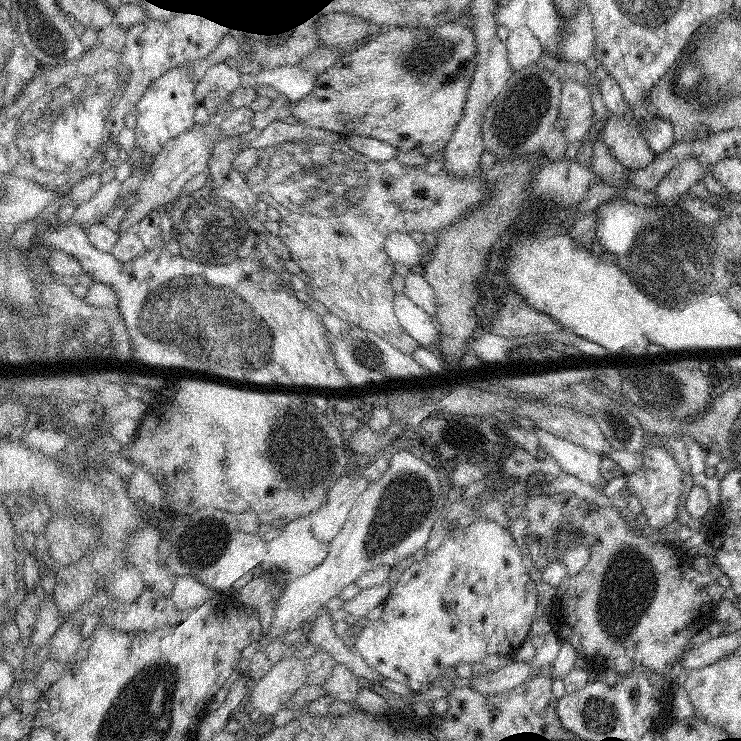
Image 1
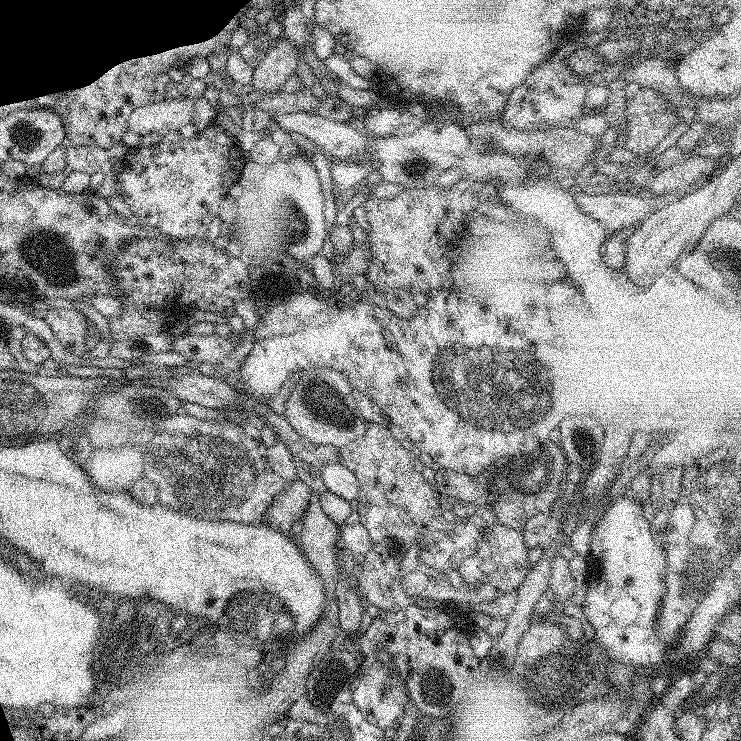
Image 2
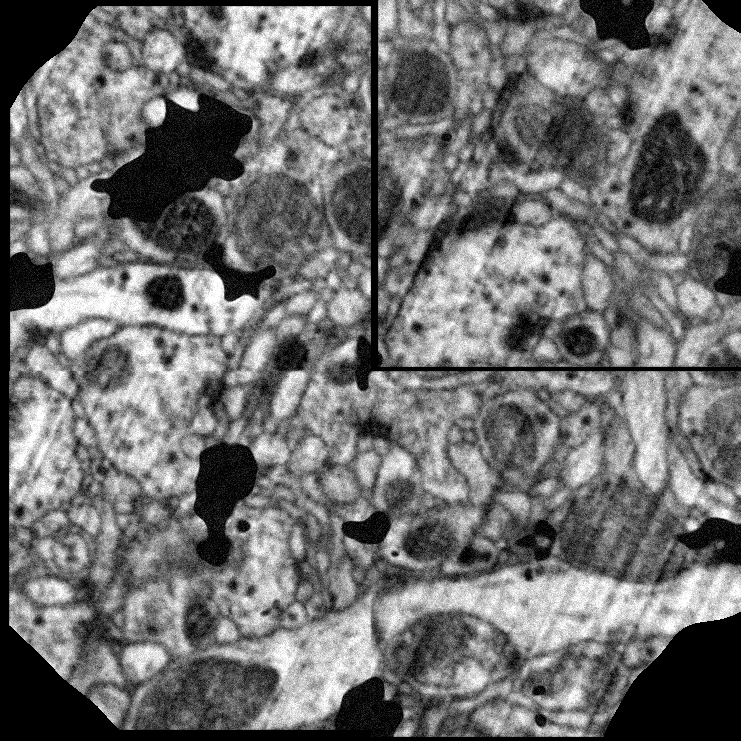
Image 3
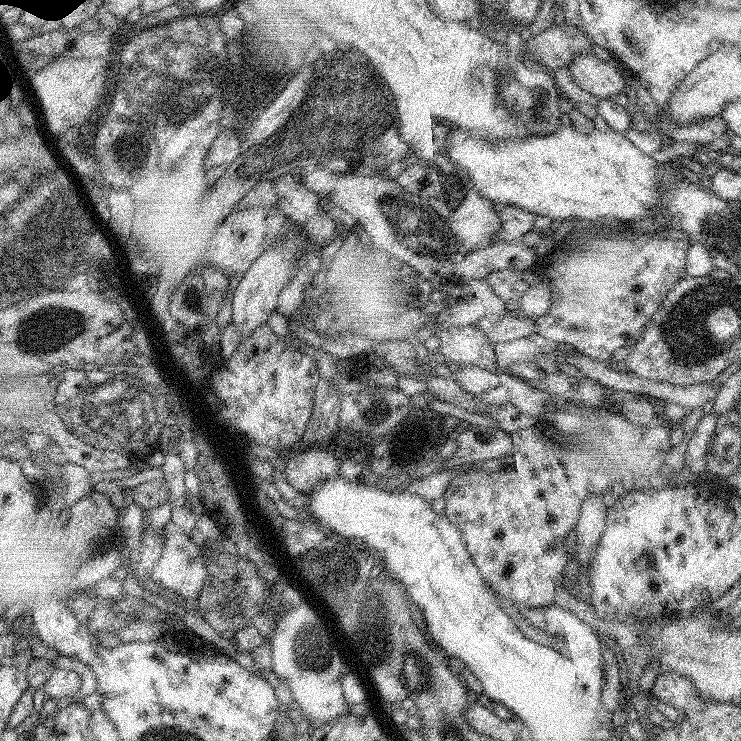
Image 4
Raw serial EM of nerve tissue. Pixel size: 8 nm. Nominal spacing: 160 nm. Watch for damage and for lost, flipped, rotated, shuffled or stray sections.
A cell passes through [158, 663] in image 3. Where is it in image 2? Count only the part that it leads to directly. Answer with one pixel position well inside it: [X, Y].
[117, 467]

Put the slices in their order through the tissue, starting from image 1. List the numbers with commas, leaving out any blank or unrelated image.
1, 2, 3, 4

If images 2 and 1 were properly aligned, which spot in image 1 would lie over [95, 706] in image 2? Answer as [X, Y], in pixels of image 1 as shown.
[718, 237]

